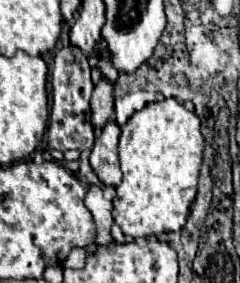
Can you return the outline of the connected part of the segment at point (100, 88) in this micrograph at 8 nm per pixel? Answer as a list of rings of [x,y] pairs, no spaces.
[[[101,78],[91,94],[91,122],[95,128],[101,128],[107,120],[113,118],[113,100],[115,98],[111,82],[107,82],[107,78]]]

